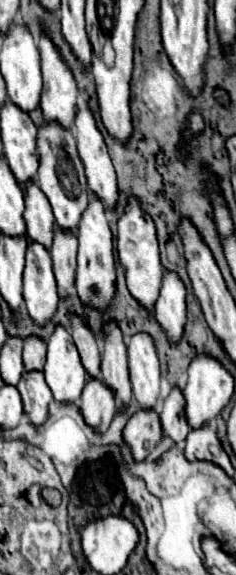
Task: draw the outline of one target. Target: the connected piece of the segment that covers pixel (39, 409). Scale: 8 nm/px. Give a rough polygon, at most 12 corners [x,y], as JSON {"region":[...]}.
{"region":[[23,370],[17,384],[33,424],[47,420],[53,394],[39,370]]}

